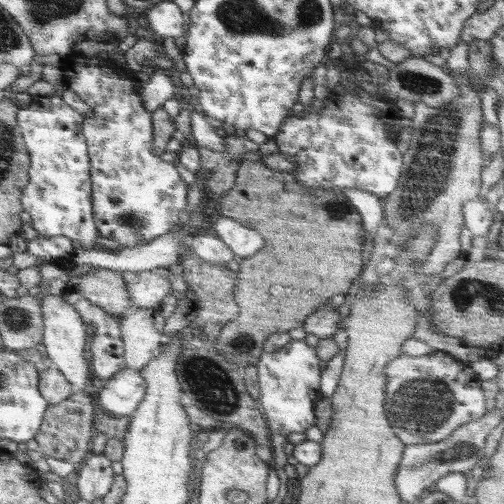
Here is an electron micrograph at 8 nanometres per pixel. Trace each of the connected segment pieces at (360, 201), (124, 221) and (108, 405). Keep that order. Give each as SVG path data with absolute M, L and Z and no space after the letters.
M344 188L342 192L353 201L354 208L361 213L368 234L376 234L384 209L382 198L358 188Z
M75 52L61 57L59 68L65 87L73 90L93 112L91 117L83 119L83 135L90 160L93 217L98 232L104 238L119 242L120 248L144 246L162 234L169 234L186 206L187 184L180 179L178 170L172 168L172 163L156 158L152 152L153 114L143 103L141 85L137 85L134 71L120 68L109 59L98 58L98 55L87 57Z
M127 369L107 380L107 384L95 396L95 405L110 416L131 415L142 403L144 393L146 382L140 378L139 372Z

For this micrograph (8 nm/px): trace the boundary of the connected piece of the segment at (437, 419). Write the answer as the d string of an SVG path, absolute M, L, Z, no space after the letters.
M434 351L425 356L402 355L392 360L390 366L386 368L385 394L385 413L388 414L396 436L406 445L428 444L448 439L462 425L482 419L486 412L484 392L478 386L478 376L468 363L464 364L443 351Z

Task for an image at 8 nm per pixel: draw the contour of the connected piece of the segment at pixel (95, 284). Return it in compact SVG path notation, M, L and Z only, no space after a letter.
M98 268L82 277L69 277L69 293L84 295L102 310L112 316L124 317L133 304L128 294L123 273Z

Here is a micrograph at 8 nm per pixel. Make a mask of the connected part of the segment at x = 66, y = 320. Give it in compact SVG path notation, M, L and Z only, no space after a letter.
M47 286L38 293L44 325L41 342L46 348L46 354L48 354L52 366L66 378L75 391L83 392L86 378L88 378L88 362L84 356L84 344L86 344L84 320L82 320L80 312L65 301L64 296L45 295Z

